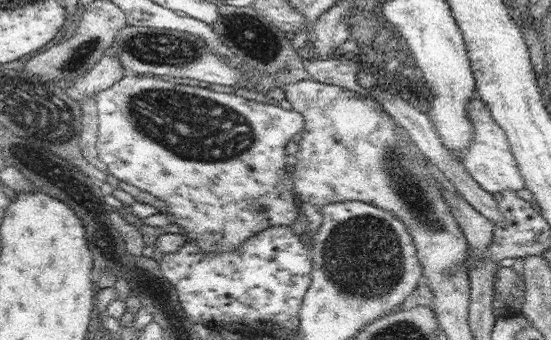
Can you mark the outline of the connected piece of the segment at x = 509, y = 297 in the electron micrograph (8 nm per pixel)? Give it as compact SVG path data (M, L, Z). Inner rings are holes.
M501 267L497 270L493 294L504 303L505 315L520 314L521 307L524 305L524 295L526 286L523 276L512 267Z

